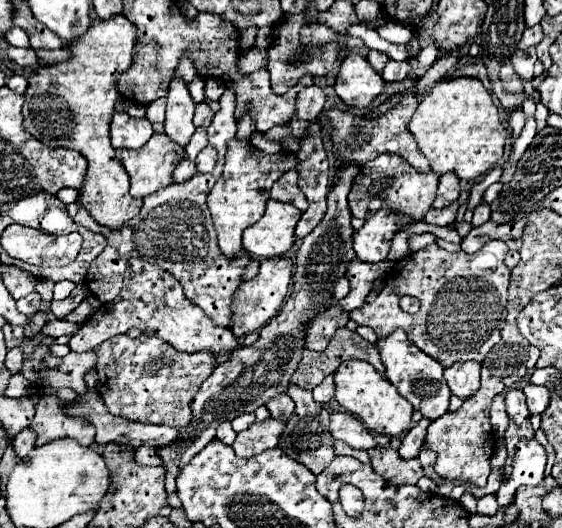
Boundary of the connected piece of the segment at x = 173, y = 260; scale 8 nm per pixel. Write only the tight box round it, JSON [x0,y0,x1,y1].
[73,90,249,326]

